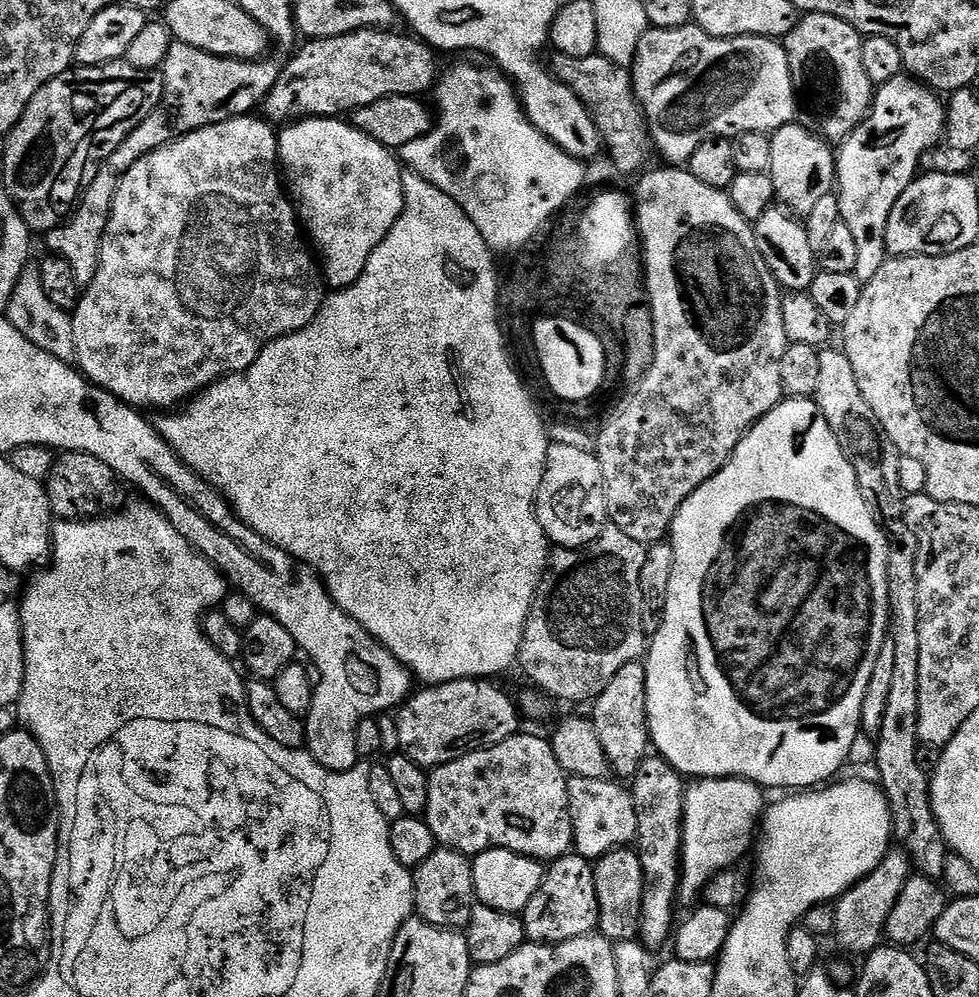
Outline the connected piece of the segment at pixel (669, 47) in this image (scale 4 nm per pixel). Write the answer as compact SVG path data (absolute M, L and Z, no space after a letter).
M691 22L681 28L649 27L647 34L642 38L642 42L638 42L636 61L630 66L630 71L632 73L632 85L636 91L636 100L644 111L644 121L648 123L648 133L652 135L655 151L659 155L661 152L668 159L665 161L672 166L687 165L690 154L694 154L694 150L698 150L698 146L702 146L702 142L706 142L715 136L731 138L741 136L747 132L767 132L771 134L777 132L782 126L793 123L798 116L798 97L796 87L792 81L792 75L790 74L790 62L783 43L778 40L758 38L757 36L739 36L729 40L719 40L710 34L706 34L706 30L702 30L697 24Z

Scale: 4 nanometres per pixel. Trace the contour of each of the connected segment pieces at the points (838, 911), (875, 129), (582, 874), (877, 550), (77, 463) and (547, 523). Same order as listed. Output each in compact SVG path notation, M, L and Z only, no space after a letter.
M890 850L871 874L866 875L840 898L835 901L833 941L846 952L867 955L881 945L884 928L894 902L904 889L905 882L911 875L912 867L902 850Z
M902 74L875 89L868 116L839 145L836 152L836 184L840 197L840 218L843 224L850 226L850 234L854 234L854 243L858 245L858 266L854 275L861 284L870 282L870 278L874 278L874 274L882 270L885 260L889 259L886 226L890 222L890 210L894 210L894 202L902 198L921 171L920 159L942 140L945 132L945 101L927 84Z
M579 854L560 856L557 860L547 865L542 884L526 902L522 919L524 921L525 937L533 944L561 944L570 938L587 936L597 931L600 922L600 911L598 910L598 890L594 890L594 874L592 873L593 861Z
M785 398L779 406L763 416L742 438L734 454L726 462L726 466L714 478L710 478L678 510L672 519L670 533L672 545L672 573L670 574L670 590L666 598L666 610L662 618L662 626L656 636L651 637L646 648L646 710L648 711L648 734L650 744L658 755L670 766L674 766L685 778L739 778L752 780L765 790L771 788L788 788L784 790L812 790L825 782L848 760L852 747L856 744L856 735L861 735L860 715L862 714L862 698L866 698L866 686L870 686L870 674L874 674L874 662L878 662L878 654L884 641L888 639L888 539L879 522L874 518L870 506L866 506L866 498L862 498L862 490L858 490L858 478L854 474L854 466L846 458L842 446L838 446L838 438L834 438L834 430L826 422L815 399Z
M61 451L50 470L46 487L52 515L57 521L94 520L109 515L122 504L120 501L122 484L116 472L110 470L110 466L102 462L102 458L94 458L94 454Z
M552 444L536 495L536 517L549 541L560 548L585 548L609 523L604 479L595 451Z

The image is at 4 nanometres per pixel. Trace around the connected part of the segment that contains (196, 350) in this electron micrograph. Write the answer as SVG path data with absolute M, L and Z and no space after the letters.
M252 114L236 116L233 120L199 128L197 132L155 148L153 152L134 162L134 166L130 166L130 170L116 187L112 212L106 222L106 234L102 238L98 274L94 274L94 282L90 287L83 289L80 302L71 317L74 326L75 367L85 380L106 390L111 396L117 396L123 404L130 404L137 410L179 409L185 402L209 388L214 381L235 372L245 372L271 340L302 330L316 317L324 304L326 284L322 279L321 269L317 261L316 264L312 261L313 253L298 223L297 205L290 199L282 183L282 172L278 167L280 141L277 129L267 119L255 120L256 118Z

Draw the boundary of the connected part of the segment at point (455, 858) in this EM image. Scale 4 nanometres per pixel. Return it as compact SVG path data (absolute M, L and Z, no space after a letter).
M437 847L426 862L422 862L412 872L412 889L416 899L415 915L439 928L463 930L467 928L476 900L474 878L472 877L472 860L453 848Z

